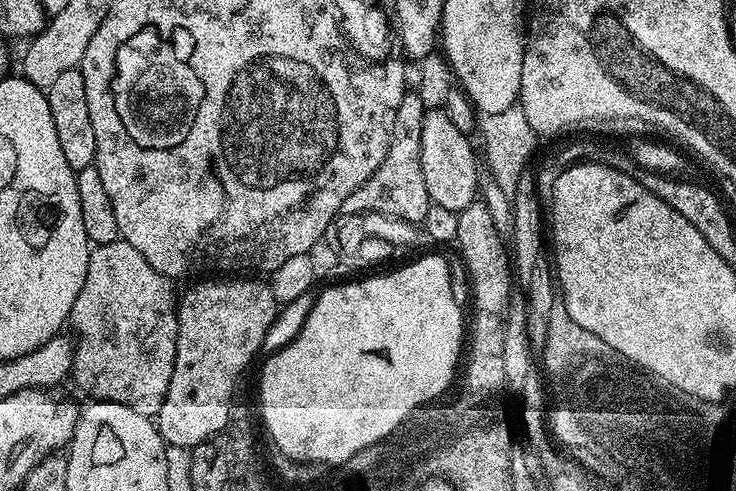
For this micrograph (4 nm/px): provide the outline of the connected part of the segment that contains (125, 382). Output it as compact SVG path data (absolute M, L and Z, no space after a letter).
M125 240L97 244L88 253L86 282L74 298L70 328L76 331L72 349L71 383L76 383L92 400L109 400L122 406L130 406L137 414L149 418L160 415L162 402L166 402L166 390L170 386L170 374L174 374L174 354L178 338L177 293L172 293L173 281L164 276L134 246Z

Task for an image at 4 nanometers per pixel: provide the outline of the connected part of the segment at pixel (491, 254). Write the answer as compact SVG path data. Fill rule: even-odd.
M473 202L458 213L458 234L454 244L455 247L460 247L460 256L464 259L465 270L468 271L468 280L472 283L475 311L503 317L507 313L509 300L514 295L514 267L509 251L504 250L506 240L495 229L487 203Z

